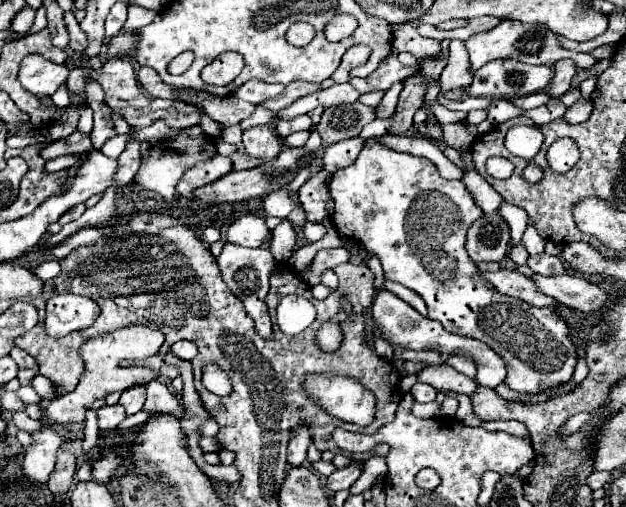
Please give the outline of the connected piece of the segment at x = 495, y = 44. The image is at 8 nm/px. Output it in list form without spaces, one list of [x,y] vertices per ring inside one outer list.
[[[501,20],[499,26],[495,26],[493,30],[471,36],[465,42],[465,48],[469,52],[471,70],[477,70],[483,64],[497,60],[497,58],[509,58],[509,60],[519,60],[525,64],[545,64],[545,66],[553,66],[559,58],[571,58],[571,60],[575,60],[575,64],[579,68],[591,68],[597,62],[591,54],[577,54],[577,52],[561,48],[555,34],[551,30],[547,30],[545,26],[531,26],[531,24],[515,22],[515,20]]]

